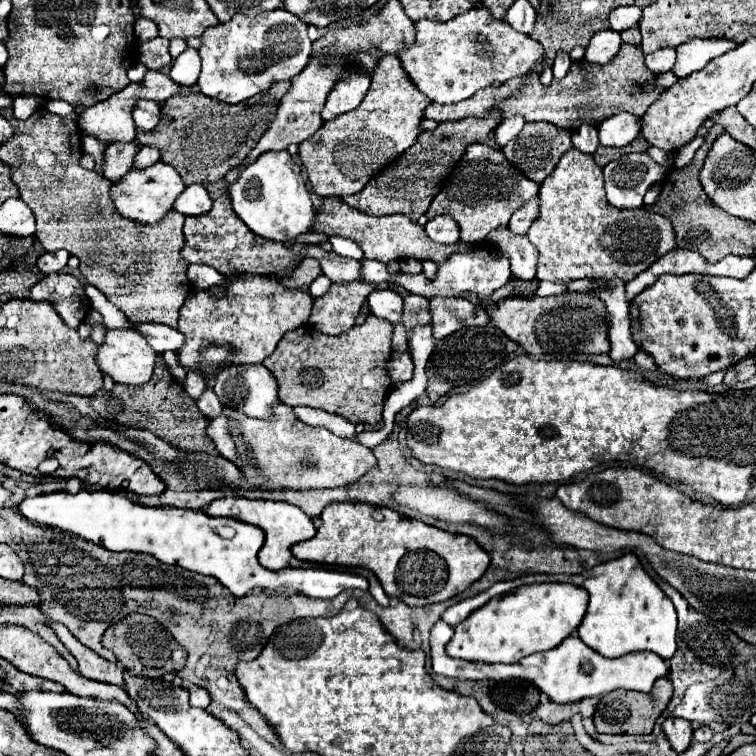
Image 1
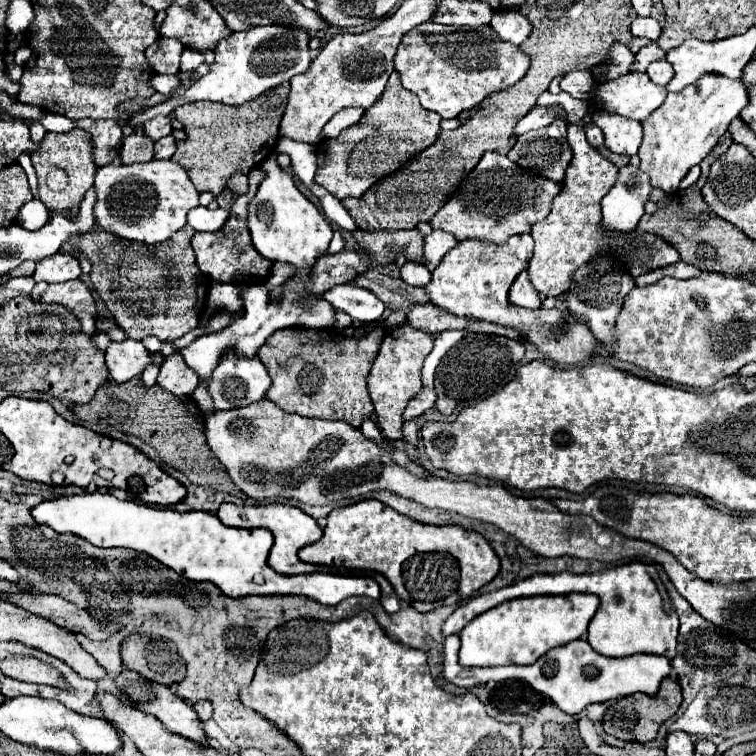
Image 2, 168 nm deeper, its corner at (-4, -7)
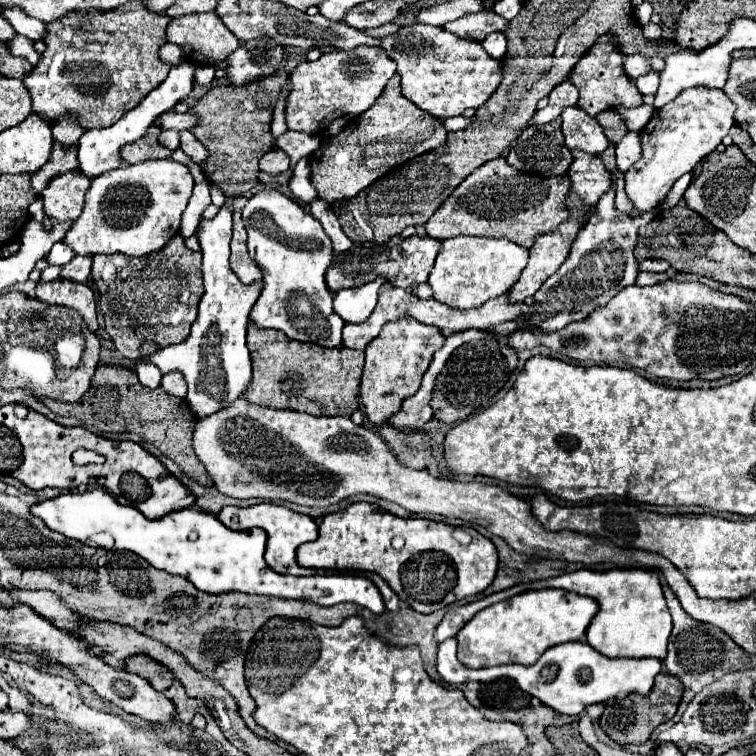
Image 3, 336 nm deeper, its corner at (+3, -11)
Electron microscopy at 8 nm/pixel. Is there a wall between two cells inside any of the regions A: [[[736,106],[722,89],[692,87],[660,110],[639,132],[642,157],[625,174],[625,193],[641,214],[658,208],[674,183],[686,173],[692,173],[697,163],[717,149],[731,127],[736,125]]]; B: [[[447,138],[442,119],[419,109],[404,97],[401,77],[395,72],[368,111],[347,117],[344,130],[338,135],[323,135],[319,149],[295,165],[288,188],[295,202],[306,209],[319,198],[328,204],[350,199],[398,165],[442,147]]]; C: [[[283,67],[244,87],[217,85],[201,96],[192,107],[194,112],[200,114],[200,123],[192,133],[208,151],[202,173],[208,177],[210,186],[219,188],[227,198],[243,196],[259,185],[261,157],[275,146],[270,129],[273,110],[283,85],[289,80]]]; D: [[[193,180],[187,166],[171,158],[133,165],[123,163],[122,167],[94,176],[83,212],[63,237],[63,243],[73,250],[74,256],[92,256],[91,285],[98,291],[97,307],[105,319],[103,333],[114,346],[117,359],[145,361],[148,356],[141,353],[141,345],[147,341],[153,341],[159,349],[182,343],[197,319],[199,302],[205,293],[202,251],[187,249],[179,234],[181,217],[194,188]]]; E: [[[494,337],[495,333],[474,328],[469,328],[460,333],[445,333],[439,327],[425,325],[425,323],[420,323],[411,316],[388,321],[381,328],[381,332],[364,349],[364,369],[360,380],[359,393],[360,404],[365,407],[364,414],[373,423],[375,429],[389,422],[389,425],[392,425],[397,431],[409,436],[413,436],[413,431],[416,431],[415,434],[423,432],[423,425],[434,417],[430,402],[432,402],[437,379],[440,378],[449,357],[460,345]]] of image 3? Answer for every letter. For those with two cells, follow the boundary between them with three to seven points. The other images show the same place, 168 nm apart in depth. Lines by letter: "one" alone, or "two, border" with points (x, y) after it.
A: one
B: two, border (308, 158), (310, 182), (319, 197)
C: one
D: two, border (178, 234), (160, 249), (140, 257), (128, 257), (121, 253), (100, 253), (92, 256)
E: two, border (447, 333), (443, 345), (433, 354), (422, 375), (418, 389), (400, 405), (388, 421)

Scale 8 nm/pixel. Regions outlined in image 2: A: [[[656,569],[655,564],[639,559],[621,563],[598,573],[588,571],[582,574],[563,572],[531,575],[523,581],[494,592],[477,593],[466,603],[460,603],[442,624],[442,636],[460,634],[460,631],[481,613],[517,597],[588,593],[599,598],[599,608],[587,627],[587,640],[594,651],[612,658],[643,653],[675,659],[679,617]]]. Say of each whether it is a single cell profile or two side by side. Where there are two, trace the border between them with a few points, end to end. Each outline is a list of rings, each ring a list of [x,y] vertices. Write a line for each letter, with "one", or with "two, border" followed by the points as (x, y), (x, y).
A: one

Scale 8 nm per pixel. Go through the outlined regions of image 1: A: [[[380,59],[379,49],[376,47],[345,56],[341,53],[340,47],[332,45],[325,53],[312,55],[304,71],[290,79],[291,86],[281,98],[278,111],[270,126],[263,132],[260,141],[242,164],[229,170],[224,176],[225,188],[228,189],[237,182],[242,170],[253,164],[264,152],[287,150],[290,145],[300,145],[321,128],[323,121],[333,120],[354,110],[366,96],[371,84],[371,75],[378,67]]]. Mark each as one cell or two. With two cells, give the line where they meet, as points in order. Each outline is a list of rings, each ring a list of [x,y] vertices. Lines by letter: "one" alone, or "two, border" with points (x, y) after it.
A: two, border (370, 75), (355, 69), (346, 74), (327, 94), (320, 113), (322, 121)

